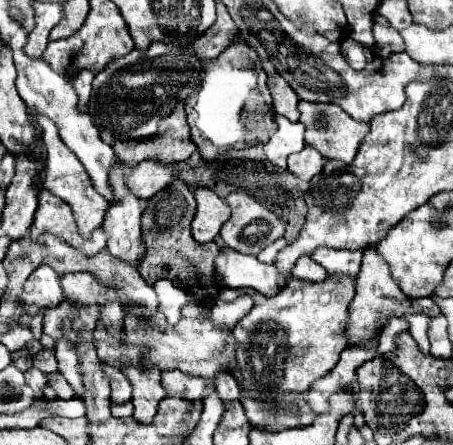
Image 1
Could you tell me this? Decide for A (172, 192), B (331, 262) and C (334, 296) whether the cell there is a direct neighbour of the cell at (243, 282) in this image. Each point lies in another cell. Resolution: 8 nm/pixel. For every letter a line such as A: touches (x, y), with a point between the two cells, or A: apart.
A: touches (214, 263)
B: apart
C: touches (266, 296)

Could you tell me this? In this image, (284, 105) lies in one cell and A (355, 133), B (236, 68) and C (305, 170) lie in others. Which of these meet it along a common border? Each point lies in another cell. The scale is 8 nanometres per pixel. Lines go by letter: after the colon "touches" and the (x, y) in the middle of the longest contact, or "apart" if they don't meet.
A: touches (298, 110)
B: touches (267, 87)
C: apart

